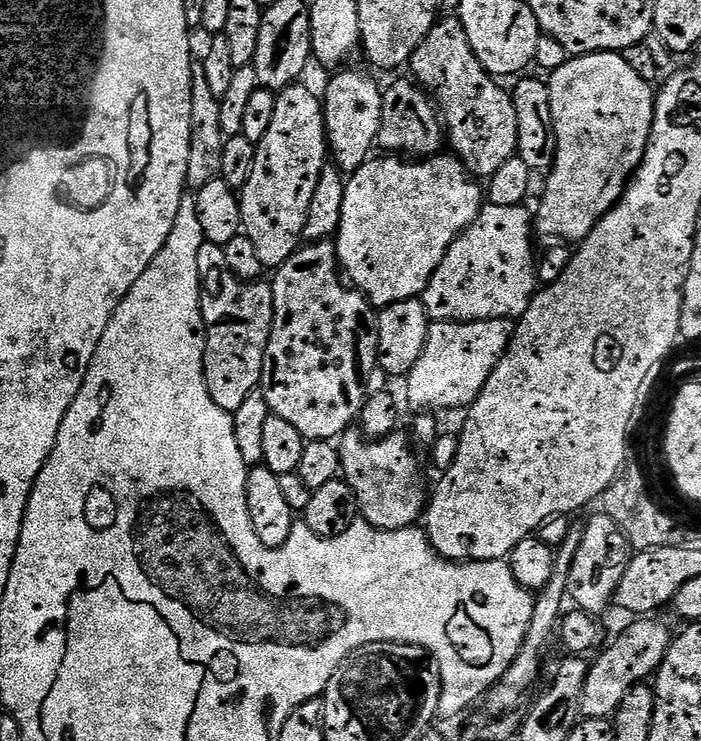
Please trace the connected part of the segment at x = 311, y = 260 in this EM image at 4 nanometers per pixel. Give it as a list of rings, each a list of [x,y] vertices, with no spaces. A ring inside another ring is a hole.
[[[321,242],[319,244],[305,243],[297,248],[295,254],[282,267],[275,269],[273,276],[276,277],[271,277],[270,283],[272,285],[272,301],[274,302],[274,318],[272,319],[272,329],[270,330],[270,342],[266,346],[264,373],[260,379],[259,391],[264,394],[264,400],[268,404],[269,413],[278,418],[286,418],[286,422],[290,422],[290,426],[294,426],[294,430],[298,430],[304,435],[305,441],[335,441],[359,421],[360,411],[364,408],[366,384],[362,379],[362,368],[360,372],[360,352],[375,354],[378,350],[377,309],[361,292],[356,291],[355,288],[346,283],[345,277],[342,275],[340,262],[336,259],[335,243],[332,242]]]

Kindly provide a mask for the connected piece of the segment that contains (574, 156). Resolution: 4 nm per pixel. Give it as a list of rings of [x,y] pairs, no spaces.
[[[595,52],[589,56],[573,56],[558,71],[551,73],[546,80],[550,90],[550,114],[554,114],[554,134],[556,135],[556,160],[553,162],[550,171],[547,173],[548,185],[544,188],[544,197],[540,200],[540,209],[534,212],[534,228],[537,233],[544,236],[553,236],[551,239],[556,242],[579,242],[594,230],[594,226],[612,208],[624,194],[624,189],[628,186],[628,181],[636,172],[636,167],[642,162],[646,154],[648,139],[652,133],[652,119],[654,118],[654,88],[649,81],[638,78],[630,66],[626,66],[623,55],[618,52]]]

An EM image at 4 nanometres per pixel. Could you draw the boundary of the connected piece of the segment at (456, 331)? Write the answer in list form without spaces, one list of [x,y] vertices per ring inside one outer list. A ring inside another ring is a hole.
[[[487,320],[486,322],[429,323],[426,346],[414,362],[414,370],[406,377],[408,400],[424,414],[441,414],[451,408],[467,410],[482,394],[490,374],[508,351],[514,324],[511,320]]]

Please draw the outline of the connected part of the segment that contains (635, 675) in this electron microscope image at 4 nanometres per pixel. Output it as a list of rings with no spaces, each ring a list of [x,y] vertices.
[[[636,618],[631,622],[633,624],[617,640],[615,637],[591,661],[580,703],[581,713],[587,718],[607,720],[615,717],[626,694],[630,694],[632,688],[643,685],[647,681],[644,679],[647,676],[649,679],[655,673],[663,662],[668,647],[672,645],[673,633],[668,633],[667,626],[659,624],[656,618]]]

